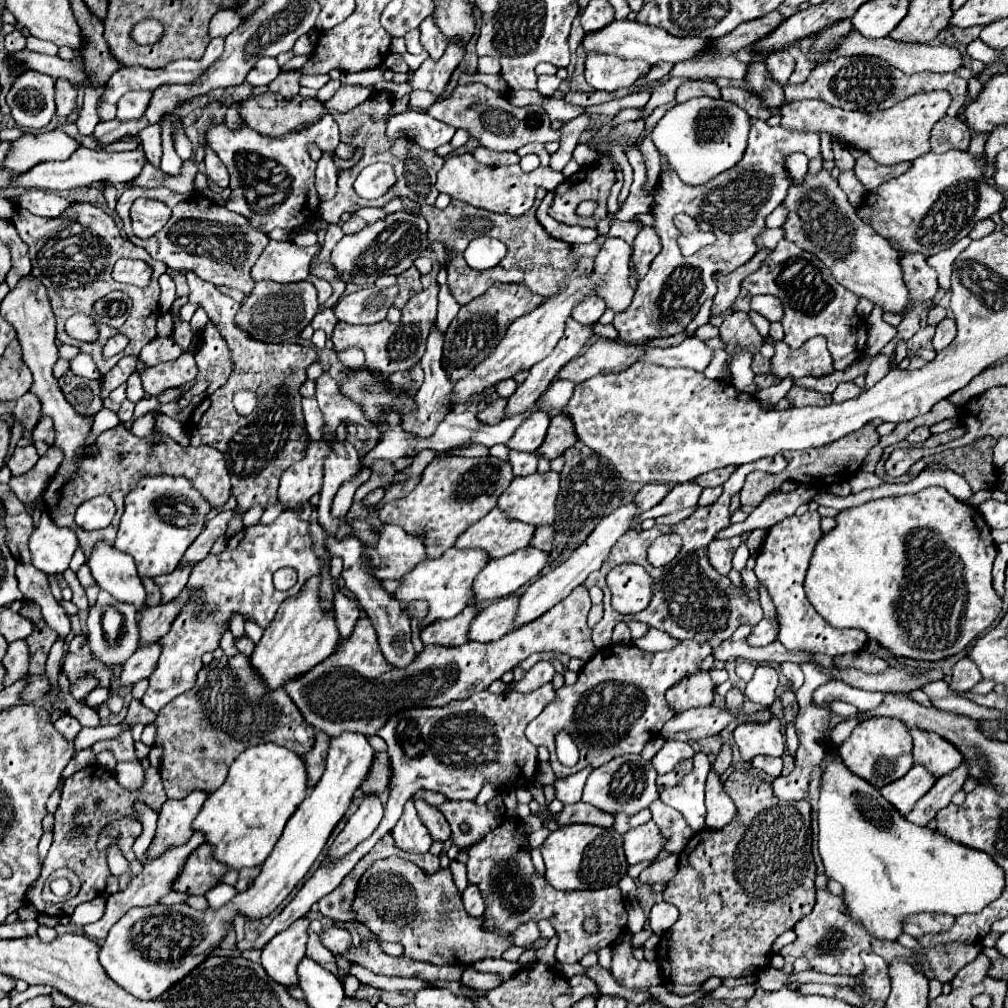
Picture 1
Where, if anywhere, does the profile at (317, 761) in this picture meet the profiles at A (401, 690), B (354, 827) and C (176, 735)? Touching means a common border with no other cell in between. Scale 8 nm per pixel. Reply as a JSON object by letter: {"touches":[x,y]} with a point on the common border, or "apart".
{"A":{"touches":[322,732]},"B":"apart","C":{"touches":[309,749]}}

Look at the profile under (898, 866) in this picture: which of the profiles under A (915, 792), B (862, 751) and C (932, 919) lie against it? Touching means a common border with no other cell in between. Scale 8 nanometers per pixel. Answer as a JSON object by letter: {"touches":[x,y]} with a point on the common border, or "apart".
{"A":{"touches":[890,804]},"B":{"touches":[857,774]},"C":{"touches":[937,912]}}

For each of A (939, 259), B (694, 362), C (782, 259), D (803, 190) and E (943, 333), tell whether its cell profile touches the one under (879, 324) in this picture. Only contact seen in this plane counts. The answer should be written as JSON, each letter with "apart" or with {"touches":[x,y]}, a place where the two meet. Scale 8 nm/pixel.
{"A":"apart","B":"apart","C":{"touches":[867,336]},"D":{"touches":[881,305]},"E":"apart"}

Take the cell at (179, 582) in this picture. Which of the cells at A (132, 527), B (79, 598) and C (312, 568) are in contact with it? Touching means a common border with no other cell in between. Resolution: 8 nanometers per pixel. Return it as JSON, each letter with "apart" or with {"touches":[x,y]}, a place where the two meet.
{"A":{"touches":[165,574]},"B":"apart","C":{"touches":[188,576]}}

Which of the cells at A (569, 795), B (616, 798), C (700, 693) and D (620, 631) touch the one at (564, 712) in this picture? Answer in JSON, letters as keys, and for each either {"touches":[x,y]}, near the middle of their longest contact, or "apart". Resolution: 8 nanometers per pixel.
{"A":{"touches":[575,773]},"B":{"touches":[615,757]},"C":{"touches":[672,686]},"D":{"touches":[621,643]}}

